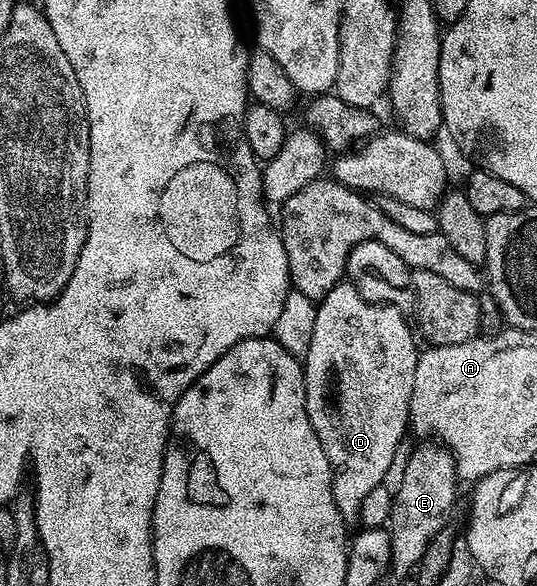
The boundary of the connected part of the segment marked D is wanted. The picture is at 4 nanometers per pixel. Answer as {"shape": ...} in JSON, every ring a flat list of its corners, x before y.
{"shape":[[352,281,336,283,317,303,311,349,307,349,303,360,305,408,323,445,323,453,327,453,327,461,333,466,335,505,349,525,358,522,363,497,381,485,396,450,406,438,405,431,407,435,410,430,411,385,415,385,419,346,410,320,408,323,401,315,404,315,402,308,365,300]]}

